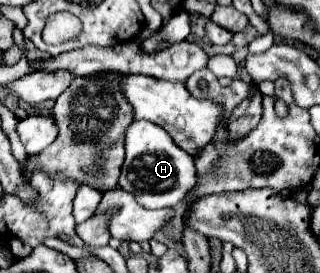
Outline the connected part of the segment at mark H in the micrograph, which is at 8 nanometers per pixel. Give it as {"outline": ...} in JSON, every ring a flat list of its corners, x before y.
{"outline":[[134,121,126,131,126,161,122,165,120,189,132,193,142,207,162,209,172,207,186,197,196,181,192,157,172,143,172,137,156,123]]}

